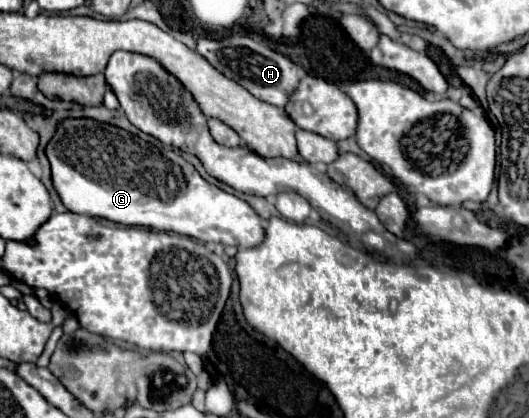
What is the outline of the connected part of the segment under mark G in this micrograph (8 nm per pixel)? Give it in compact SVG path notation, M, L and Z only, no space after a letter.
M86 117L62 119L56 125L56 133L48 141L44 151L52 169L54 189L58 191L64 207L72 213L88 215L92 219L100 217L128 227L150 227L156 231L172 231L192 237L200 243L214 241L222 245L234 245L238 249L254 247L264 239L264 223L246 201L204 181L200 173L194 169L194 165L190 165L174 149L146 143L138 135L124 131L116 125L100 123Z

